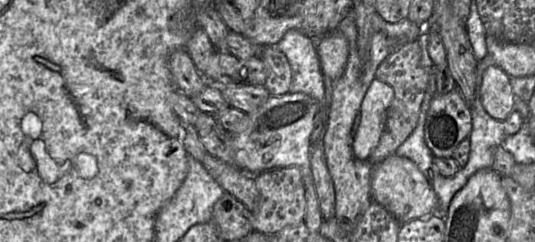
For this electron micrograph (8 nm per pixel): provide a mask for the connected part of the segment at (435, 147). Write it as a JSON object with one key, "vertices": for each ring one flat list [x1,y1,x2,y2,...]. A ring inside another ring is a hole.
{"vertices":[[455,87,444,95,435,95,425,121,425,142,434,157,452,157,458,145,468,138,472,130,470,106]]}

